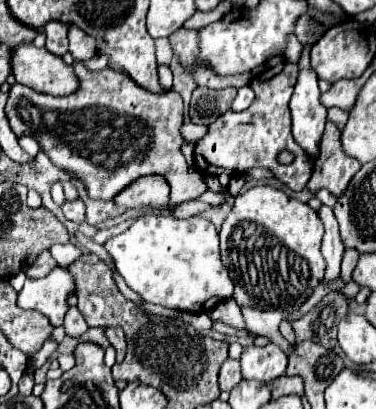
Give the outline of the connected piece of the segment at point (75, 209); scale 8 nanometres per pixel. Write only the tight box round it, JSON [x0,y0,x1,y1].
[62,199,84,223]

